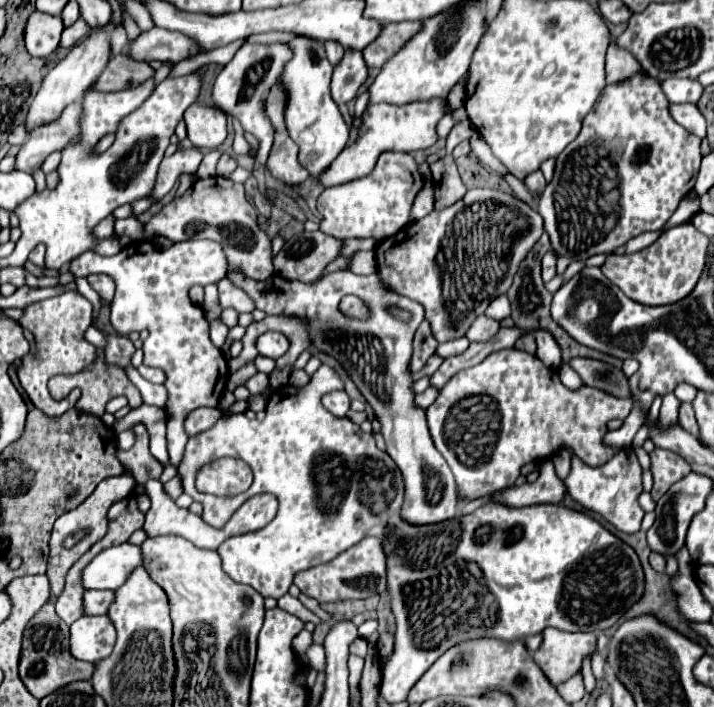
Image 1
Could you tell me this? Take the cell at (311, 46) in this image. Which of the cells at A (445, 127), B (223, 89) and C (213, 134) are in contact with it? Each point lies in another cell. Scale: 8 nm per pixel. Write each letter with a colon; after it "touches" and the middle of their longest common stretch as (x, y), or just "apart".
A: apart
B: touches (286, 61)
C: apart

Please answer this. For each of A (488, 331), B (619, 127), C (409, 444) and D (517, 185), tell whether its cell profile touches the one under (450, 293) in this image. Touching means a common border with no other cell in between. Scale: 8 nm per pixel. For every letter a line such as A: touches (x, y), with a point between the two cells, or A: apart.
A: touches (472, 323)
B: touches (541, 217)
C: touches (401, 294)
D: touches (522, 200)

